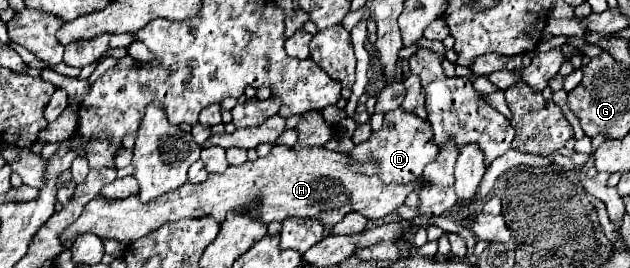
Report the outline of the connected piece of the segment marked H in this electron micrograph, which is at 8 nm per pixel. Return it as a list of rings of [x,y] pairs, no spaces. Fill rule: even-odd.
[[[274,146],[270,150],[268,156],[258,158],[254,162],[246,162],[238,168],[230,168],[224,174],[210,174],[202,184],[192,184],[186,182],[182,188],[178,188],[176,192],[164,194],[152,202],[140,202],[138,196],[128,196],[122,200],[108,200],[102,194],[98,194],[82,212],[82,216],[62,232],[62,244],[74,242],[78,236],[92,232],[96,236],[100,236],[102,240],[110,240],[116,238],[122,244],[132,244],[138,238],[146,236],[152,230],[158,230],[162,224],[166,222],[176,222],[182,218],[200,218],[200,216],[212,216],[216,222],[222,222],[226,218],[226,212],[242,208],[242,206],[250,206],[250,202],[254,202],[256,198],[260,200],[260,204],[256,206],[256,214],[262,222],[270,224],[274,220],[286,220],[292,216],[306,216],[306,218],[318,218],[326,228],[332,228],[336,222],[340,222],[348,212],[362,212],[366,218],[370,220],[380,220],[388,214],[392,214],[398,206],[404,204],[406,196],[412,190],[418,190],[418,186],[422,186],[422,180],[418,182],[410,182],[410,186],[402,186],[402,184],[384,184],[378,176],[366,176],[360,172],[350,170],[350,158],[344,152],[334,152],[334,150],[326,150],[322,146],[312,146],[312,148],[300,148],[294,150],[290,146]]]

